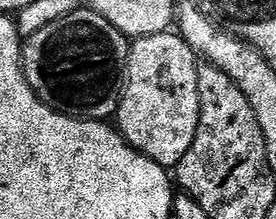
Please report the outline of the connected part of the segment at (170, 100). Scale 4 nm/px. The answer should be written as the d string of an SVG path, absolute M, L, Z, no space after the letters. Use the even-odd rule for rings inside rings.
M179 32L137 37L128 51L128 75L124 94L114 118L115 128L142 155L169 171L190 151L200 122L198 54Z

